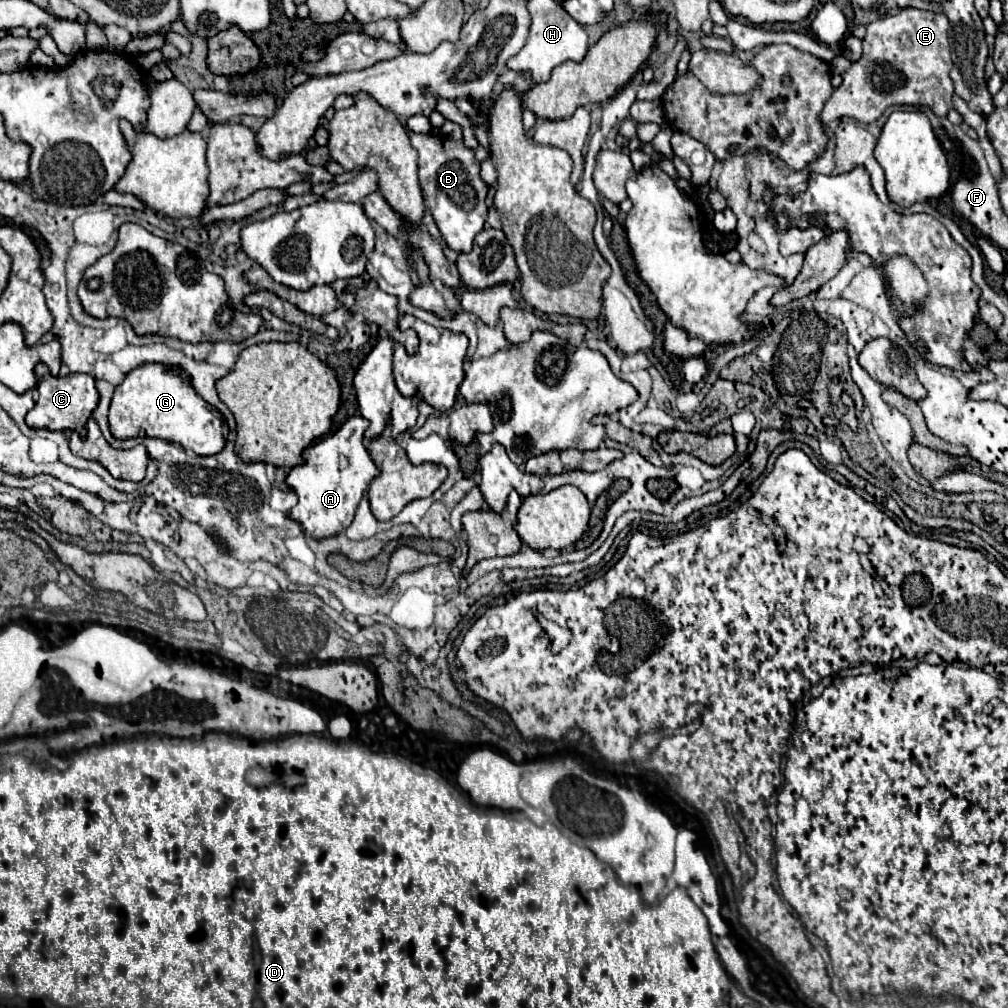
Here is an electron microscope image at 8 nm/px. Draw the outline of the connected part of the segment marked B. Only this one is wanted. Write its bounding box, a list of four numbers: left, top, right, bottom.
[407,130,487,252]

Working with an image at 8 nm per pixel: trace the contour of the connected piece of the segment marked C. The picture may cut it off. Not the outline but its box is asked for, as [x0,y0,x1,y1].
[27,374,99,430]

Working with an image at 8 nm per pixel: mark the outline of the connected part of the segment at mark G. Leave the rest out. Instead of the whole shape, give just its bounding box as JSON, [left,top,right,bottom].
[109,364,229,456]

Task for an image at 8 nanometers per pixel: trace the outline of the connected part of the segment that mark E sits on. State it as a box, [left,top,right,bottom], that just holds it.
[819,8,953,124]

